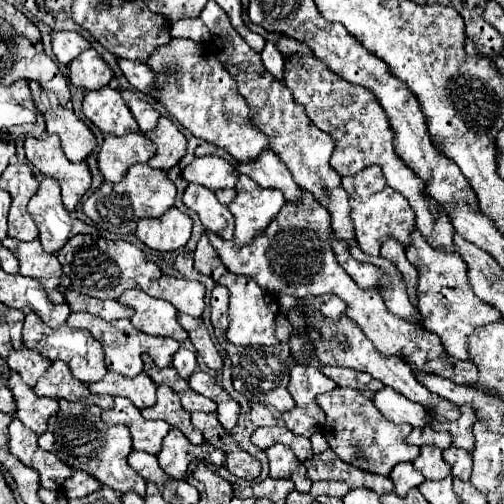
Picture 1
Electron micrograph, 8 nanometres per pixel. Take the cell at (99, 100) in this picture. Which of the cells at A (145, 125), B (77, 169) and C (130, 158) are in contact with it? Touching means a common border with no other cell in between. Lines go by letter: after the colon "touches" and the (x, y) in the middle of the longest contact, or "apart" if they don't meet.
A: touches (130, 110)
B: apart
C: touches (121, 135)

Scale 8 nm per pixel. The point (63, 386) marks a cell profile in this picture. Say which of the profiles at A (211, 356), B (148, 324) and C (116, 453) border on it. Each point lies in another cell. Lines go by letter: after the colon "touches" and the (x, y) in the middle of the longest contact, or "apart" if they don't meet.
A: apart
B: apart
C: touches (81, 402)

